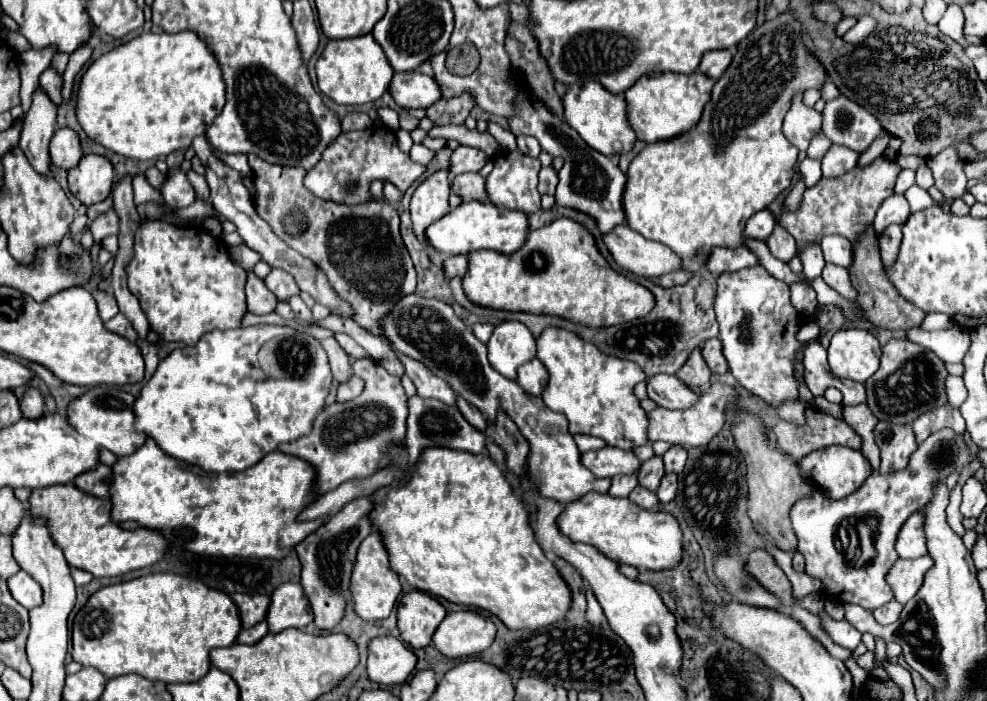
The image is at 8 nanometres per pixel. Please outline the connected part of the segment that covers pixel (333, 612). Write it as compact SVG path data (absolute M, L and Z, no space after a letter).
M358 498L356 502L344 506L344 510L340 510L328 522L324 522L318 530L314 530L312 536L304 538L300 546L296 546L302 562L302 586L312 604L314 624L318 628L334 628L342 620L344 604L350 598L350 574L354 568L356 550L360 542L372 534L372 524L368 520L370 510L370 498Z

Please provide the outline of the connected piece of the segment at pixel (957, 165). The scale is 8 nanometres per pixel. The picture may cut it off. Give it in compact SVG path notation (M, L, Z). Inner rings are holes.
M944 148L936 158L928 158L928 168L934 176L934 186L944 194L946 200L960 198L966 192L964 162L958 158L956 148Z

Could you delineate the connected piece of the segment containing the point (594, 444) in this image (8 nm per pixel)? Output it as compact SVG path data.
M584 434L574 436L574 440L576 440L576 446L578 446L578 450L580 450L582 454L584 454L584 452L588 452L588 450L600 450L600 448L604 448L604 446L606 446L600 438L584 436Z

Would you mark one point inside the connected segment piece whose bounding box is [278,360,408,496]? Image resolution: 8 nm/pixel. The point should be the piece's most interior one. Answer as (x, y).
(349, 440)

